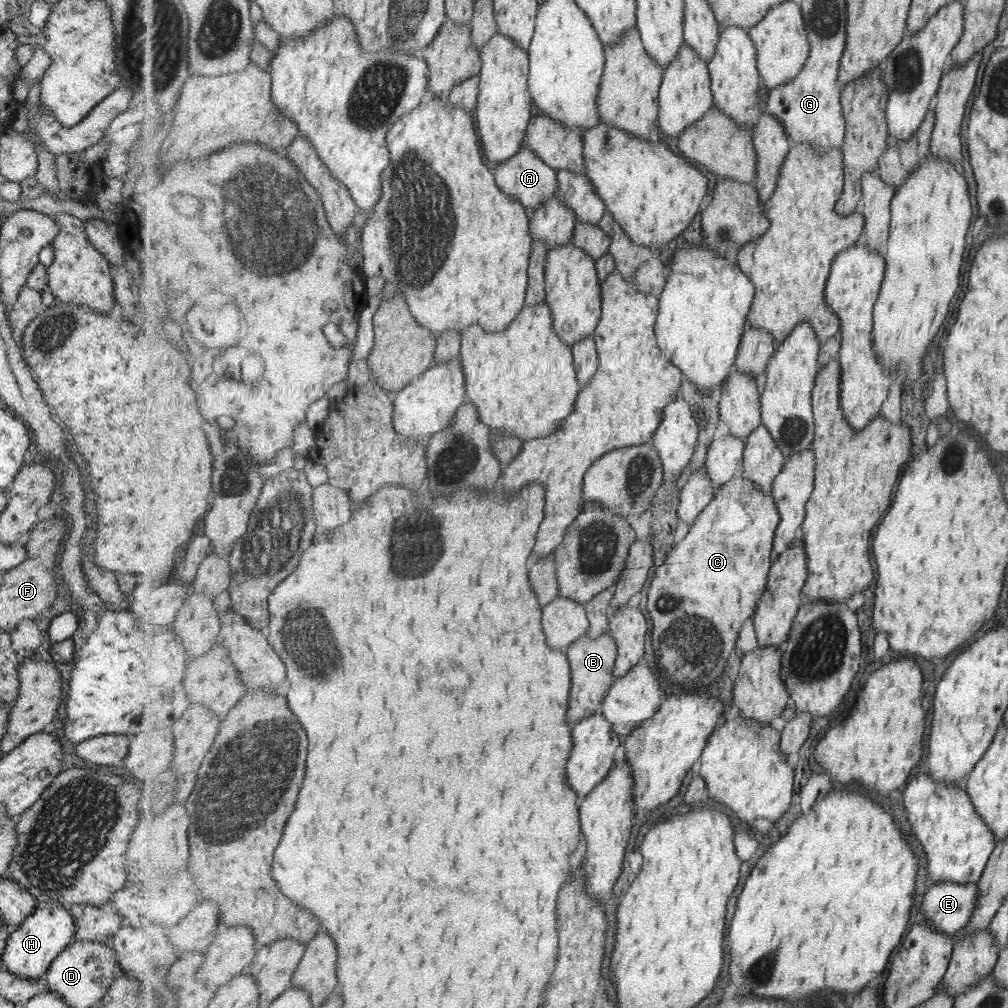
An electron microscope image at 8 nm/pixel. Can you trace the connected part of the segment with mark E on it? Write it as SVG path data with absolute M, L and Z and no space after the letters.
M978 882L930 884L920 906L922 920L940 932L957 935L970 923L974 910L979 906L981 891Z

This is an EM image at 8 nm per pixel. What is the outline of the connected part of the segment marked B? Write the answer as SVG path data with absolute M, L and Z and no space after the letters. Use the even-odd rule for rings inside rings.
M609 632L599 638L591 638L587 633L576 640L566 651L572 670L572 689L567 722L574 726L601 709L606 694L615 681L614 668L618 659L618 644Z

